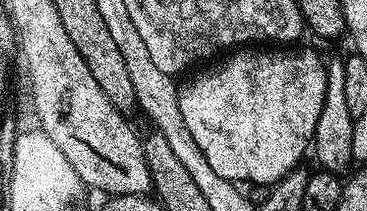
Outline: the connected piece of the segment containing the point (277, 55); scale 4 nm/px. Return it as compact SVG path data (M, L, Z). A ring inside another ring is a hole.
M262 46L259 52L246 52L250 50L234 50L229 54L223 55L221 59L222 61L219 64L211 63L209 66L211 68L206 68L203 70L199 76L194 76L190 81L185 85L184 83L179 87L178 90L178 105L180 106L180 114L184 118L184 126L188 126L188 134L192 134L192 138L196 142L196 146L200 146L200 150L204 154L204 158L208 158L208 164L212 166L212 170L216 170L216 174L220 174L221 177L224 177L226 180L233 180L235 182L243 182L242 180L251 180L254 184L268 184L268 186L274 186L278 181L282 179L282 177L289 175L291 171L297 169L299 167L300 162L302 160L302 155L305 152L308 152L308 149L311 147L312 141L314 139L314 131L316 130L316 122L320 118L320 110L324 106L324 98L326 97L326 73L328 71L327 65L322 64L322 60L317 56L316 53L313 52L310 48L294 48L298 46Z

